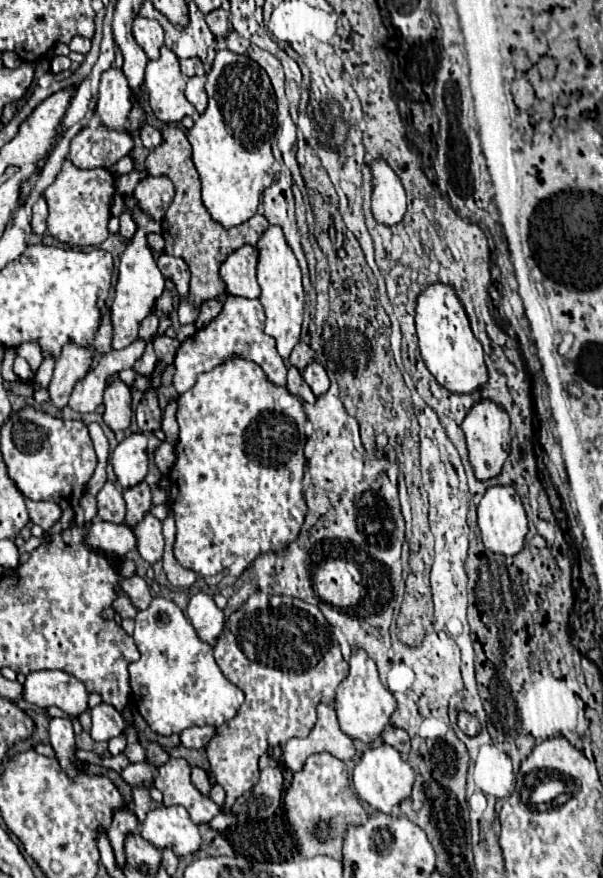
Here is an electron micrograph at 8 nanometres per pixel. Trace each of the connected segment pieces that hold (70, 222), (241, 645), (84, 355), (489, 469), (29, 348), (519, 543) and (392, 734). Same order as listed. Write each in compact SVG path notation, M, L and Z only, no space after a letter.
M70 159L64 161L62 165L62 171L58 173L56 181L44 191L44 197L48 201L48 231L50 235L58 241L58 243L64 243L68 247L98 247L102 241L106 241L108 237L108 219L110 219L110 207L112 207L112 201L114 201L114 193L116 193L116 177L112 171L108 169L102 169L102 167L96 167L96 169L90 169L90 171L84 171L84 169L78 169L72 165Z
M262 591L250 595L242 609L230 615L214 647L214 659L222 673L246 695L246 701L238 709L236 717L224 723L218 729L218 735L206 747L216 783L222 785L226 791L224 809L228 811L240 795L244 795L258 783L258 759L262 753L266 753L266 745L270 749L274 745L284 745L292 737L310 735L312 727L316 725L316 705L334 703L336 689L348 675L348 663L340 653L340 645L332 633L332 627L316 605L284 595L264 595Z
M68 341L62 347L62 353L56 359L54 377L48 385L48 391L52 395L52 403L56 407L62 409L68 405L74 385L80 379L84 379L88 375L88 371L92 369L92 359L94 359L94 351L90 347L74 345L72 341Z
M480 401L470 409L462 423L466 443L468 443L468 455L470 465L474 469L474 475L478 481L488 481L502 473L502 467L510 453L510 419L502 407L498 407L492 401Z
M32 341L32 343L26 343L26 345L20 345L20 347L16 349L16 353L18 353L20 357L24 357L34 371L40 367L40 363L42 363L42 359L44 359L44 357L42 357L42 351L38 349L38 345L34 345L34 341Z
M490 487L486 491L486 495L482 497L482 501L478 505L478 527L480 527L482 543L492 553L514 557L524 549L524 539L528 533L528 521L526 521L522 501L516 495L514 487Z
M398 727L386 729L386 731L382 733L382 741L388 743L388 745L392 745L394 749L398 749L404 759L408 757L408 751L410 751L410 737L408 737L408 733L406 733L404 729L398 729Z

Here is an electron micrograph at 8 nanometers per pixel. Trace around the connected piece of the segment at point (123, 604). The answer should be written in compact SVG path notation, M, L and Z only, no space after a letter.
M118 597L114 603L112 603L114 611L120 615L120 617L134 617L138 613L138 609L132 605L132 601L128 597Z

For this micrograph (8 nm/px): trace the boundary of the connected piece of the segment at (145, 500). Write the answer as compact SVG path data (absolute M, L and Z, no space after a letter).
M142 481L132 489L124 491L124 501L126 501L126 519L124 525L134 529L138 521L152 509L152 491L150 487Z

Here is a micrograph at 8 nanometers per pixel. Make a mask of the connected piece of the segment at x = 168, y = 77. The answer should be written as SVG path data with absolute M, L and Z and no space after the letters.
M160 49L160 57L156 61L148 61L146 65L146 89L148 103L162 123L180 123L184 117L194 115L194 105L184 97L184 85L188 77L180 71L178 57L168 49Z

